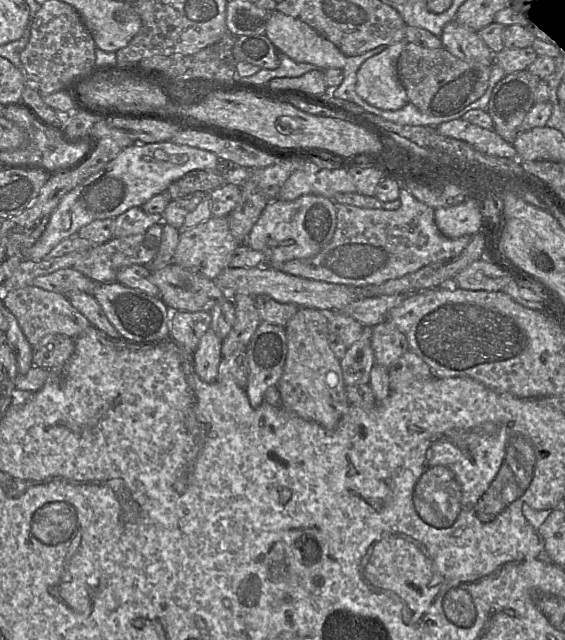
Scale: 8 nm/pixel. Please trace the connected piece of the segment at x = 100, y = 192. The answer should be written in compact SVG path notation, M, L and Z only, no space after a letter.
M169 141L157 143L134 142L124 148L105 167L86 178L59 202L37 242L28 250L27 258L43 260L63 239L75 236L80 228L94 220L115 218L132 207L141 207L153 196L192 170L217 170L220 159L212 152L179 145Z

